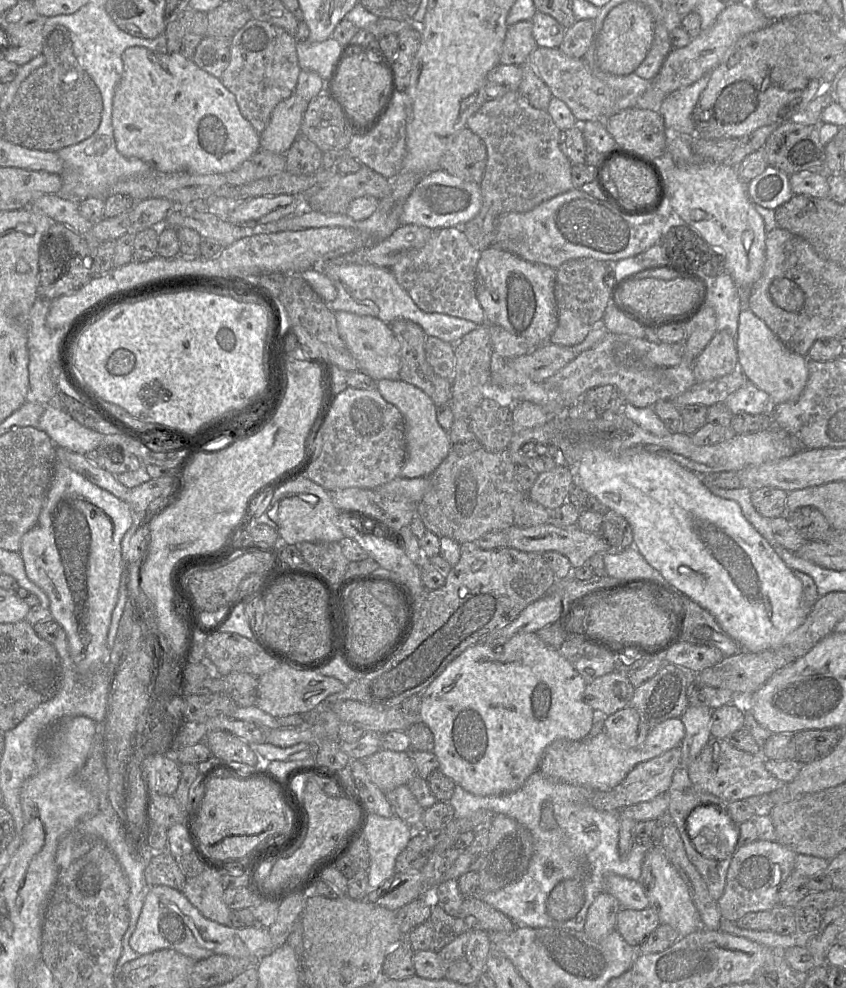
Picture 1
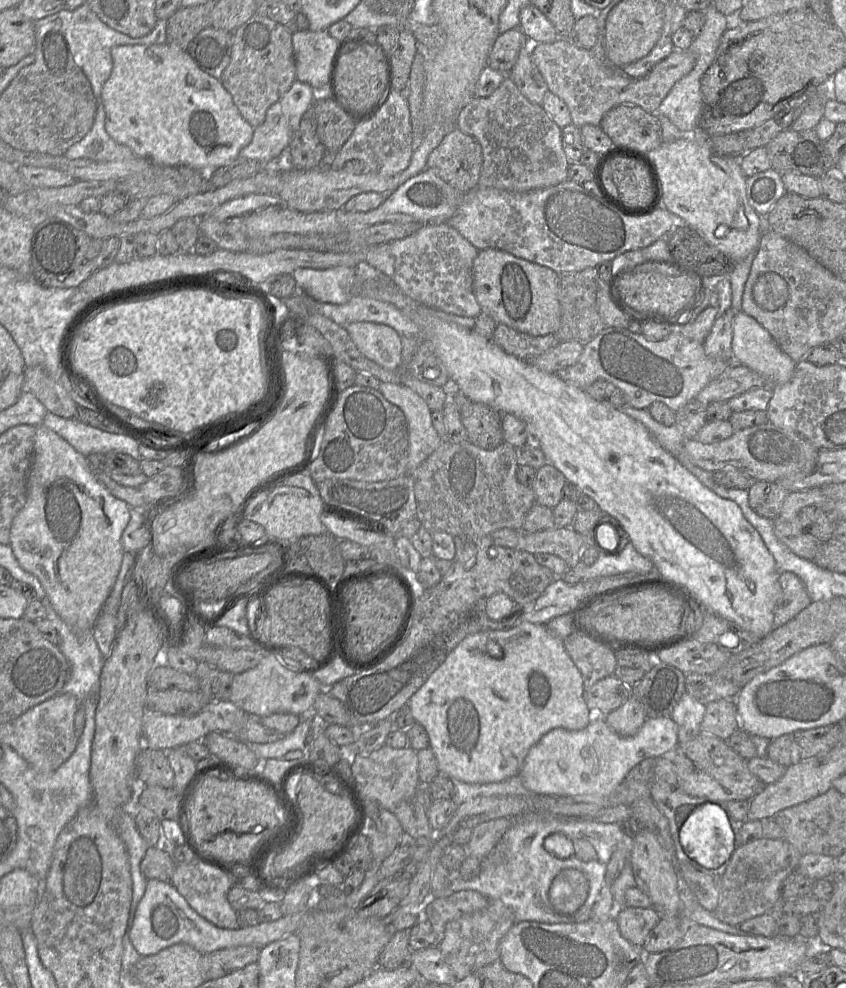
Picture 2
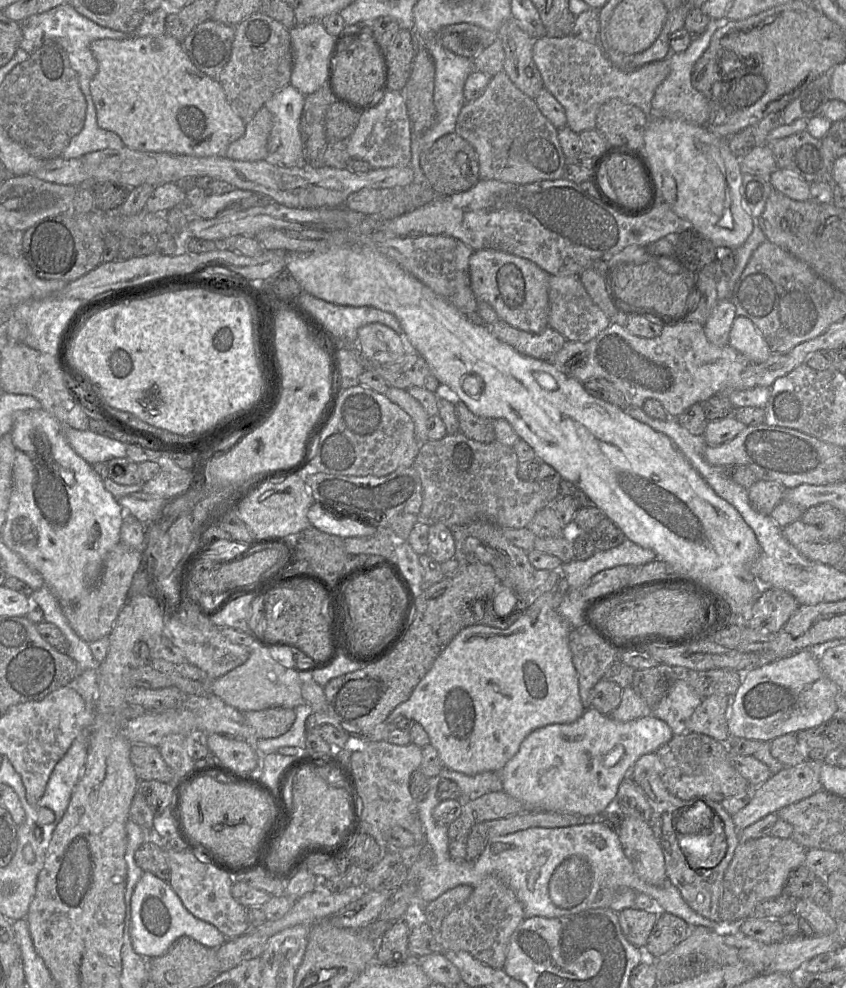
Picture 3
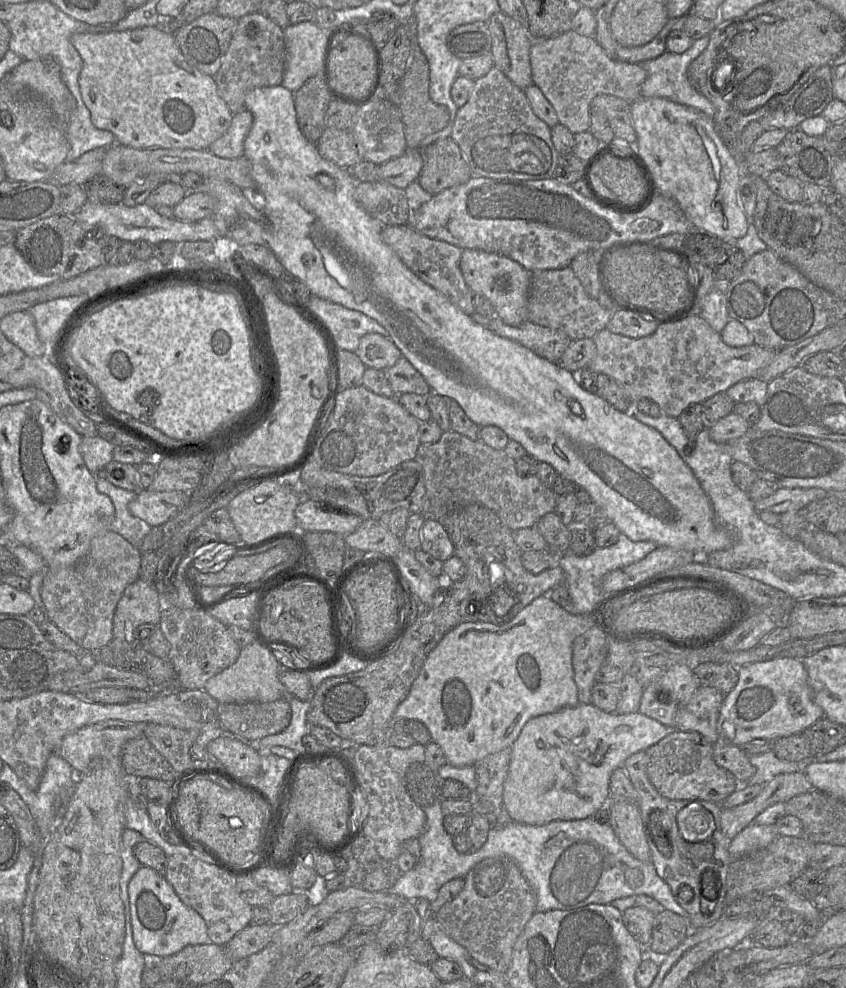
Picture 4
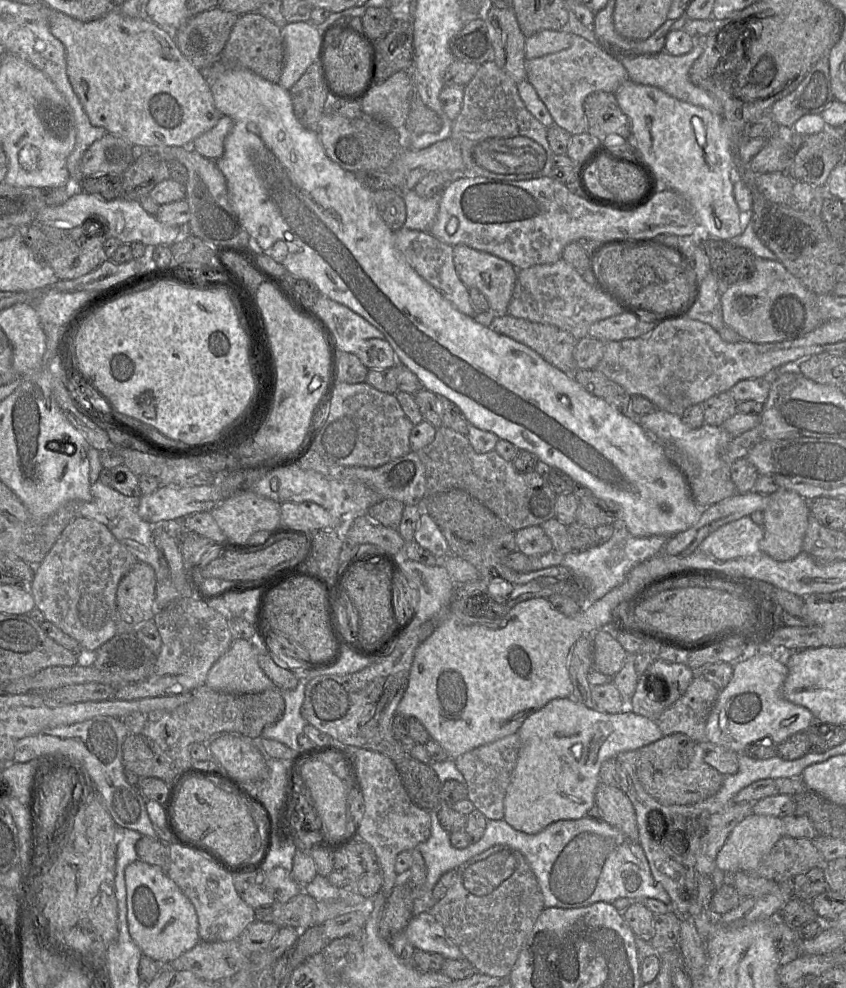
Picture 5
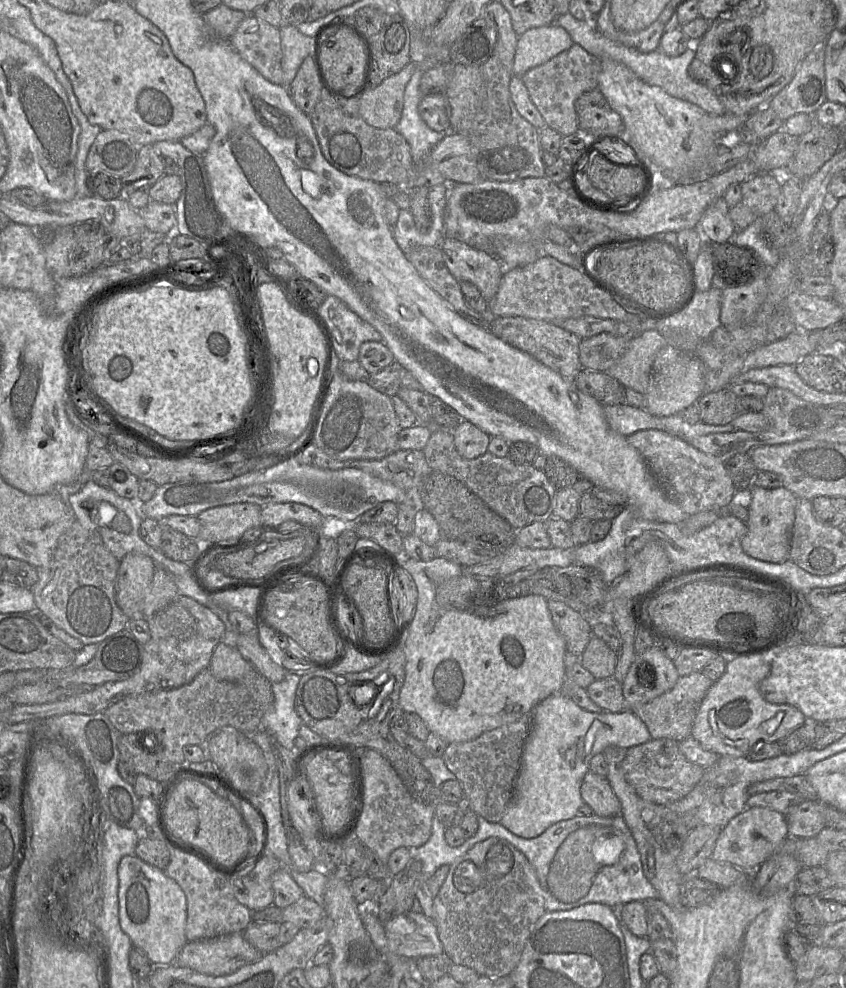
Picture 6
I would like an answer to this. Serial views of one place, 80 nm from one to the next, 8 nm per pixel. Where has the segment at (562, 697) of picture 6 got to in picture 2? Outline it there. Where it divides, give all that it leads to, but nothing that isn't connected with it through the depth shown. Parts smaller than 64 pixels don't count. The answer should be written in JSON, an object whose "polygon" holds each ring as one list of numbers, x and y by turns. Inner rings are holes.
{"polygon":[[598,717,581,730,554,728,548,731,529,749,518,775,523,786,535,795,608,795,635,765,646,758,671,754,677,744,678,726,670,717,647,718,640,730,629,737,618,735,607,725,604,717]]}

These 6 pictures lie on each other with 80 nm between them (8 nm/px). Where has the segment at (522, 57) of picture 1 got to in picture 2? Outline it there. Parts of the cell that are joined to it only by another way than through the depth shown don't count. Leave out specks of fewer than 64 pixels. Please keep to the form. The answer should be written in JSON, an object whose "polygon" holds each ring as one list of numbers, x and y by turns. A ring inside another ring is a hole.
{"polygon":[[519,26,500,34,489,52,487,66,508,76,521,48,528,42,530,41]]}

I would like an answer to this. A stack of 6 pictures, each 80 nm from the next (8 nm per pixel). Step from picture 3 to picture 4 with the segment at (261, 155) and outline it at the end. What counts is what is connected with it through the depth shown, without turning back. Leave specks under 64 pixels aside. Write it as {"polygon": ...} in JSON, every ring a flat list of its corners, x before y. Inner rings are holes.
{"polygon":[[244,109,233,114,232,122,228,130,209,147,212,154,224,158,235,159,244,154,244,140,253,123,253,115]]}

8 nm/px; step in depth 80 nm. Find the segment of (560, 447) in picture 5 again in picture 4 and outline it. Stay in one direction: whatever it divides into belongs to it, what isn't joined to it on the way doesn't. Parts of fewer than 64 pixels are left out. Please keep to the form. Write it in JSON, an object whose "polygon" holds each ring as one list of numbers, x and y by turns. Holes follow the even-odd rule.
{"polygon":[[269,86,250,90,244,99,245,109,253,115,251,129,244,140,244,154,251,164,251,175,256,184,256,191,262,196,262,212,267,220,267,240,265,245,274,253,288,274,291,274,306,284,312,295,316,295,348,309,355,310,378,322,387,332,389,338,401,351,413,367,423,376,431,391,456,401,471,421,480,427,494,425,502,429,509,439,520,443,526,452,540,462,550,464,557,474,560,474,576,485,584,488,590,495,591,501,598,504,620,531,632,541,653,541,659,546,686,549,696,554,710,554,732,546,736,539,736,532,719,521,711,502,702,489,691,468,683,461,675,448,671,446,657,430,639,422,632,413,620,412,603,398,585,390,579,383,576,374,561,367,559,363,550,362,530,349,508,338,501,337,472,320,461,309,452,304,443,294,422,281,398,257,398,255,383,241,383,225,370,216,356,201,354,192,358,181,351,174,350,169,342,168,324,159,318,152,317,146,309,142,302,134,294,106,294,94,287,88]]}

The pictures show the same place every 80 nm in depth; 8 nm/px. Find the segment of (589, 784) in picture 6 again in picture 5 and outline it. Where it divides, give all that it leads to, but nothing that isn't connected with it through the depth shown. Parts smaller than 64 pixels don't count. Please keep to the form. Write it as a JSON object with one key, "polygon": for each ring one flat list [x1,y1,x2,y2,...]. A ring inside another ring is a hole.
{"polygon":[[600,782,595,792,595,806,602,820,618,829,631,842,639,843,635,809,620,788]]}

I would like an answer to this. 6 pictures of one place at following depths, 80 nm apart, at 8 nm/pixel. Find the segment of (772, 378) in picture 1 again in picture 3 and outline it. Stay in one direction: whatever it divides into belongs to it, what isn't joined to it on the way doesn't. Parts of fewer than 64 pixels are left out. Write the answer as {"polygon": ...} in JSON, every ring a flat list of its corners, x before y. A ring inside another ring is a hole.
{"polygon":[[743,316,734,319,728,343,752,363,764,362,773,354,752,321]]}

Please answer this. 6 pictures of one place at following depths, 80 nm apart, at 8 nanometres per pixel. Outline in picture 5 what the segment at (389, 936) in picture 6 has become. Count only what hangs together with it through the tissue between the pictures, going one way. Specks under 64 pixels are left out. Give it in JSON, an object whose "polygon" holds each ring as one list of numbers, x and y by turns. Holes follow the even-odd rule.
{"polygon":[[429,912,413,916,402,934,414,949,437,953,445,959,464,960,459,948]]}

